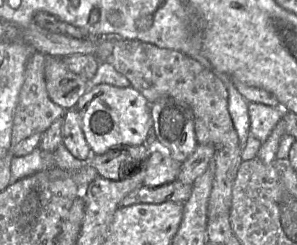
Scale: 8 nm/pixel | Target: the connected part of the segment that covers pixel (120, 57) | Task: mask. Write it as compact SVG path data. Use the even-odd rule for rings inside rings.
M89 34L87 37L116 38L113 51L105 61L126 76L131 86L142 93L150 103L164 97L173 97L190 105L194 113L198 143L211 144L215 147L212 161L214 179L208 215L229 213L233 184L242 158L241 143L229 113L228 91L224 82L198 60L178 50L162 48L140 40L126 39L118 34Z

